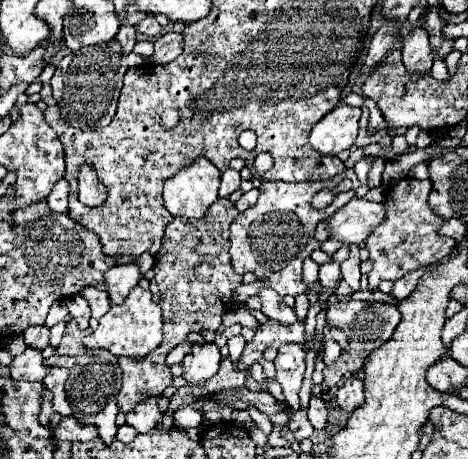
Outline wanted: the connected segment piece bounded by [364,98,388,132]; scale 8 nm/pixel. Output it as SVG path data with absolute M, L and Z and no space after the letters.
M364 98L364 106L368 106L368 110L370 110L368 132L376 132L376 130L384 130L384 128L388 128L384 116L380 116L380 108L376 108L376 104L372 104L372 100Z

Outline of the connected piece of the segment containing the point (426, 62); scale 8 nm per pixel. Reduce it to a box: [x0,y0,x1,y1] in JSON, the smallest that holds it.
[402,28,436,72]

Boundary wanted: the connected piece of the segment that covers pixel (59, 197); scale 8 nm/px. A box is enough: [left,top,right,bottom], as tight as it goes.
[46,178,68,212]

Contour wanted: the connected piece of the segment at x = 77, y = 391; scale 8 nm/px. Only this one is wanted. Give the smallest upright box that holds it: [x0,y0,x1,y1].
[57,320,120,442]

